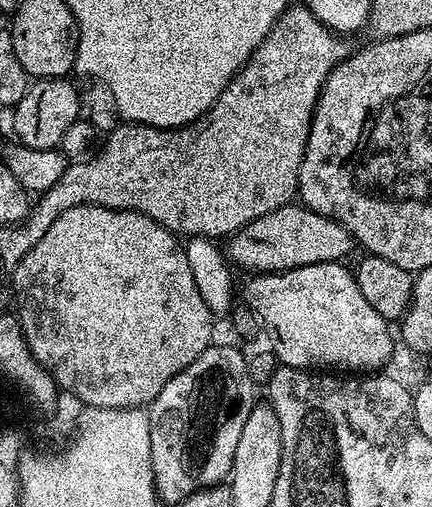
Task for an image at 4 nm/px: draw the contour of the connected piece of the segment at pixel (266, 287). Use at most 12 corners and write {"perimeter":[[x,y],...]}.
{"perimeter":[[350,269],[255,274],[284,366],[379,372],[391,330]]}

